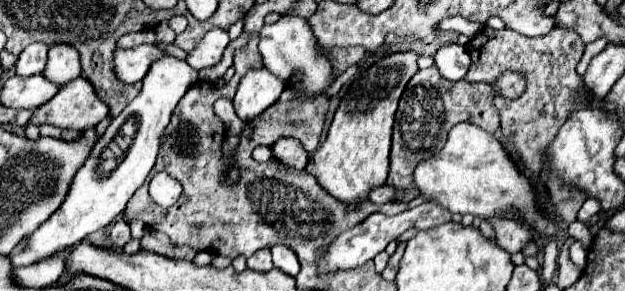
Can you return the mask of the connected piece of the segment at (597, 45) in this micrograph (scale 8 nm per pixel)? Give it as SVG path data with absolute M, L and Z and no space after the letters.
M598 39L598 41L592 41L590 45L586 45L586 49L584 49L584 55L582 55L582 59L580 59L578 67L576 67L576 71L578 71L580 75L584 75L584 73L586 73L586 69L588 69L588 65L590 65L592 57L594 57L594 55L598 55L598 53L600 53L600 51L606 47L606 43L608 43L608 41L602 41L602 39Z

